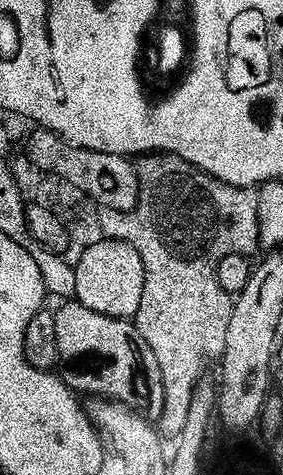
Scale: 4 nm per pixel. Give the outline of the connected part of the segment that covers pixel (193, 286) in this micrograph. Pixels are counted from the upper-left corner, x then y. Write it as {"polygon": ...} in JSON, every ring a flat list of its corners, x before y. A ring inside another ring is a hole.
{"polygon":[[147,154,138,161,137,171,139,173,139,201,132,212,118,212,117,210,106,210,100,218,101,227,104,230,106,239,120,240,123,243,129,243,140,252,141,258,144,260,144,274,146,276,146,284,144,286,144,296,141,298,140,310,135,316,133,323,139,329,141,338,145,338,145,342,149,342,149,346,153,350,153,358,157,358,157,366,161,370,161,382,163,383,163,407,158,427,161,429,162,435,171,439,171,442,177,442,181,438,181,434,185,434,185,422,189,422,189,406,191,405,191,396,195,392,195,387,204,379,203,371,207,368,210,360,218,361,225,350,226,334,229,329,230,316,233,314,234,303,233,297,224,290,221,282,217,279,217,270,219,264,226,256,246,256,254,257,255,251,260,251,259,242,259,223,257,222,257,202,258,195,250,188,238,188,237,186,229,186,225,182,221,182,217,178,213,178,209,174,205,174,197,166,193,166,189,162,185,162,180,156,172,156,170,154]]}

